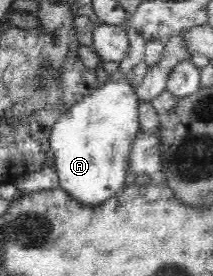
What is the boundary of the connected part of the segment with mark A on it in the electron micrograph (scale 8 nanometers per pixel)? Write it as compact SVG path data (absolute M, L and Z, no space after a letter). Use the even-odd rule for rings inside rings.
M117 75L73 104L55 122L50 132L50 150L54 152L59 187L81 204L97 206L117 195L124 185L129 151L135 134L140 132L139 104L137 93L126 77Z

